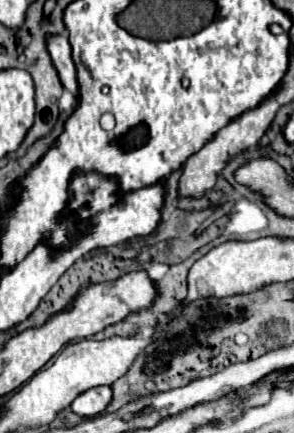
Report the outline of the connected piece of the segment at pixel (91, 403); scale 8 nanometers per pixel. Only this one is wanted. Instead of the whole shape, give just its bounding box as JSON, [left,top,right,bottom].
[71,387,111,417]

